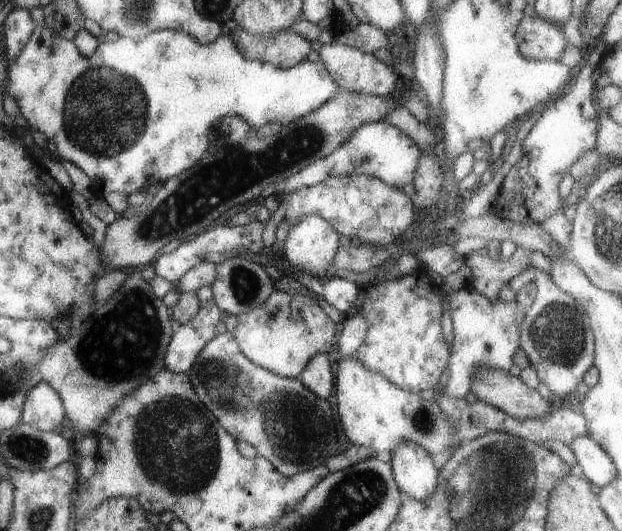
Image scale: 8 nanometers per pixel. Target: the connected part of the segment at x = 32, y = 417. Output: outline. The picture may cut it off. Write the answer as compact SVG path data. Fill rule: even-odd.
M40 382L25 395L19 422L43 432L57 431L66 416L59 395L47 383Z

